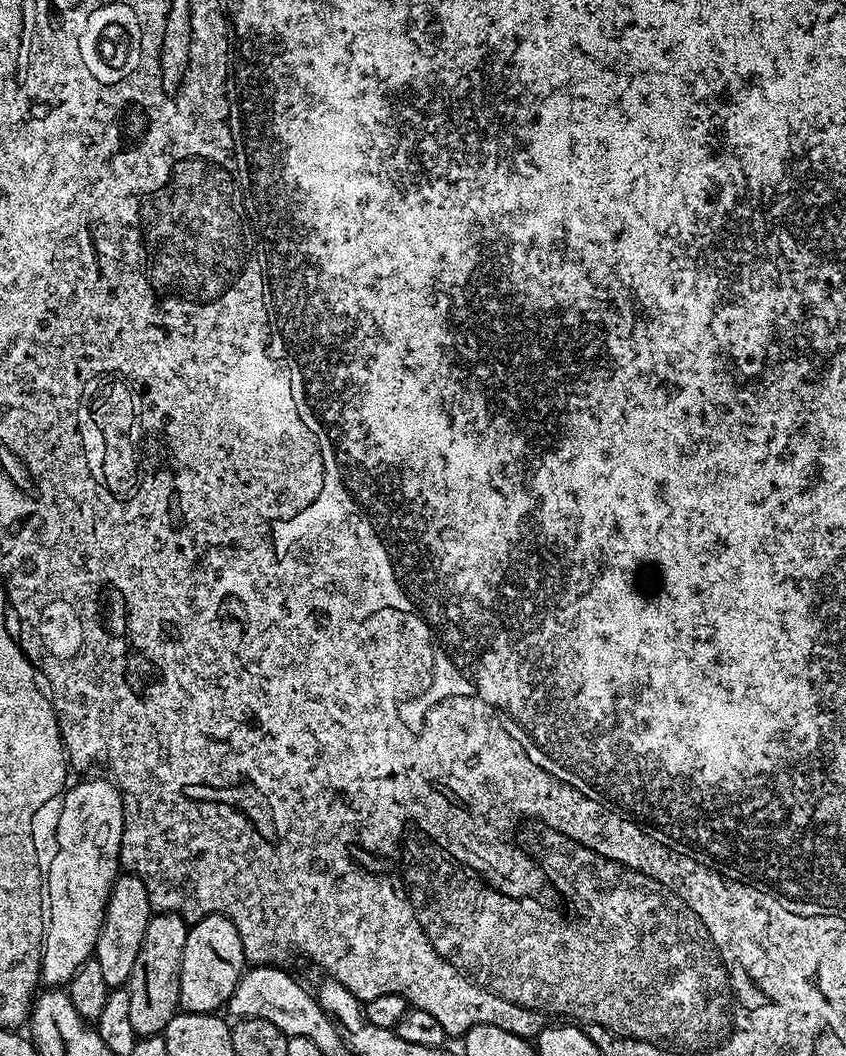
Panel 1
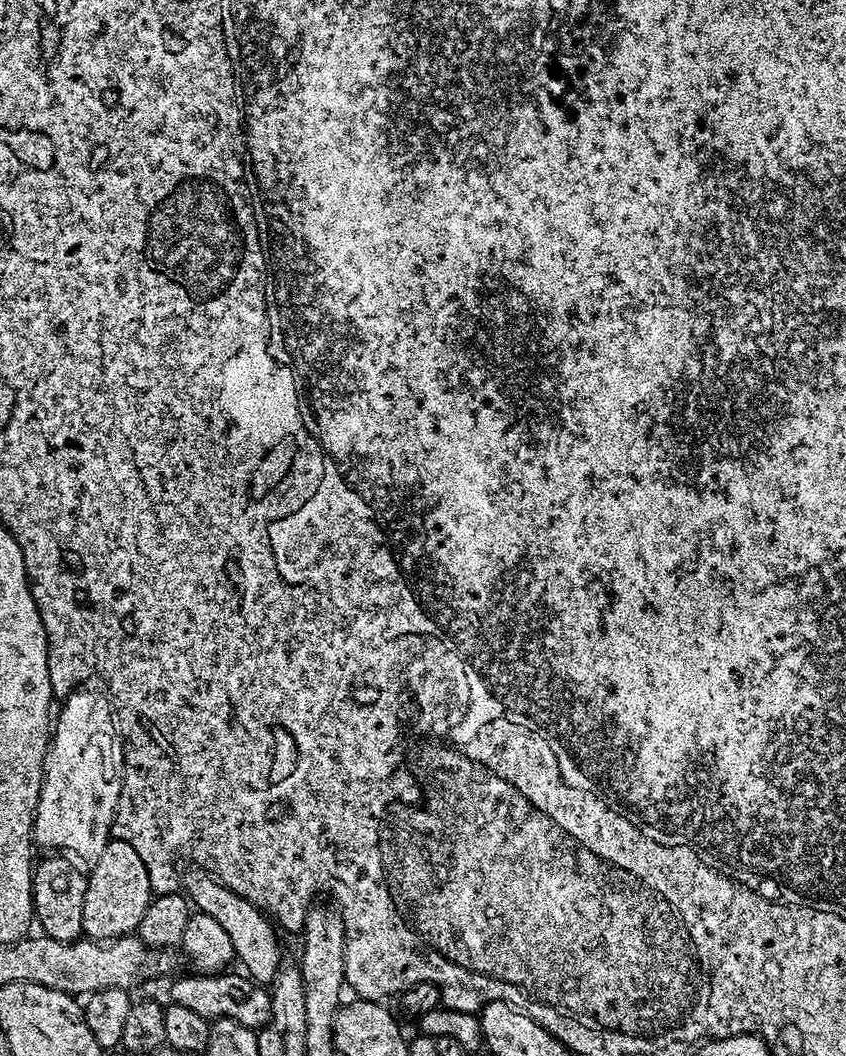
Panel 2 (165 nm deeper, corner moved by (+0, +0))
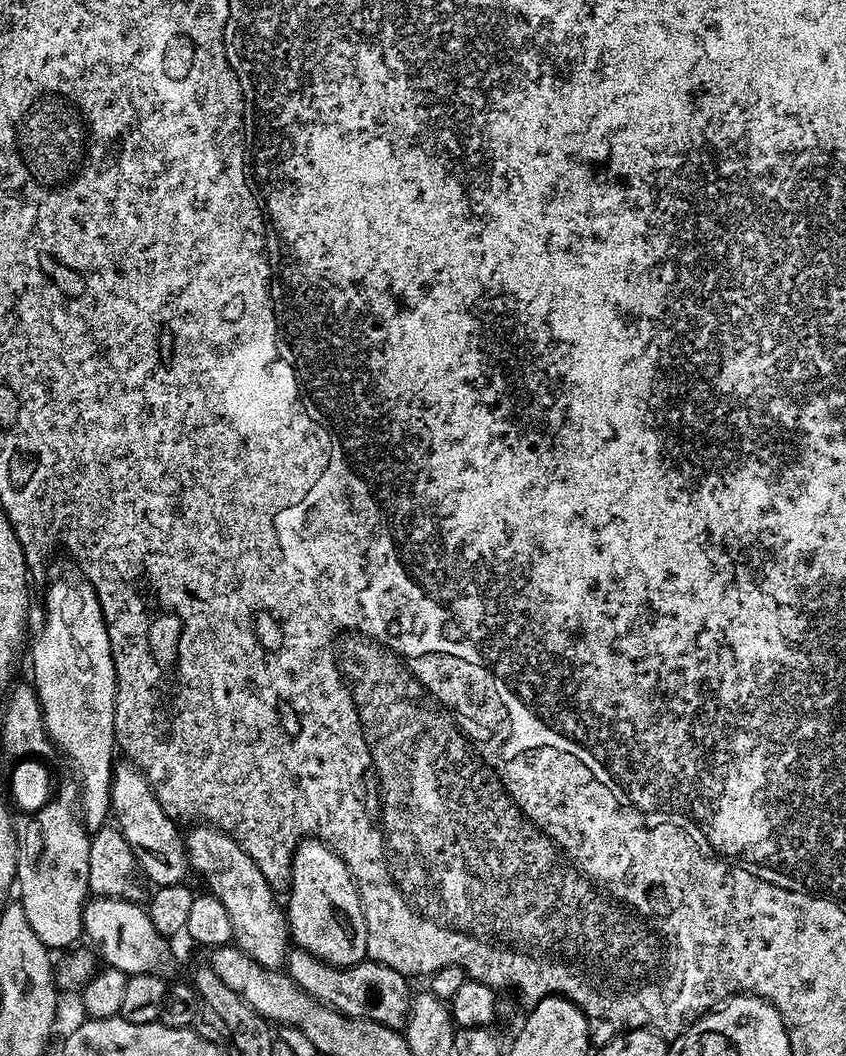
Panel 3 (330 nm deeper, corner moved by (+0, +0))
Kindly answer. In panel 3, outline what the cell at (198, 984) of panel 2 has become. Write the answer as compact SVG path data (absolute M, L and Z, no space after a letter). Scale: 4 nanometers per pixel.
M92 896L84 905L83 939L93 944L91 947L95 955L107 967L116 968L127 977L153 972L156 976L171 978L176 972L176 960L168 945L171 943L158 930L154 930L147 907L135 900Z

